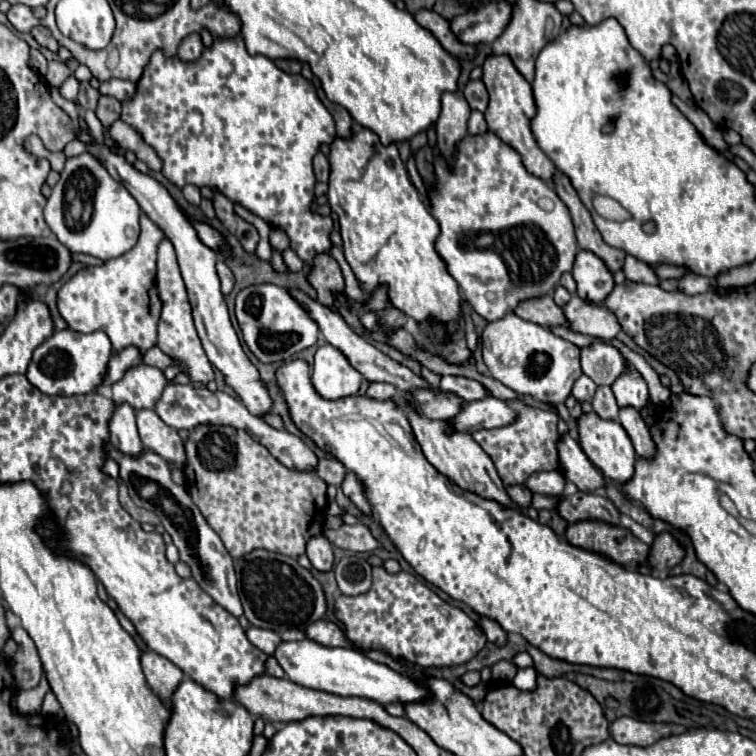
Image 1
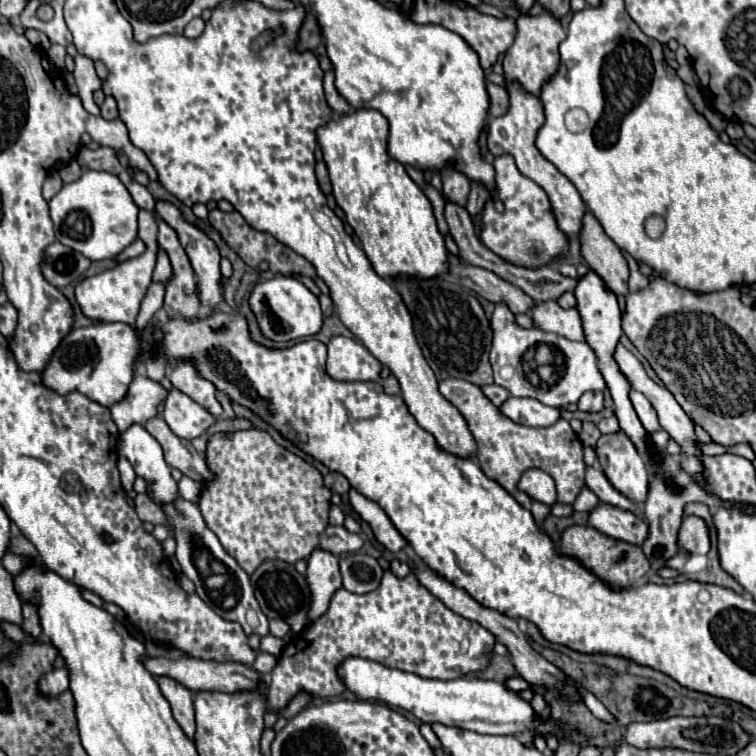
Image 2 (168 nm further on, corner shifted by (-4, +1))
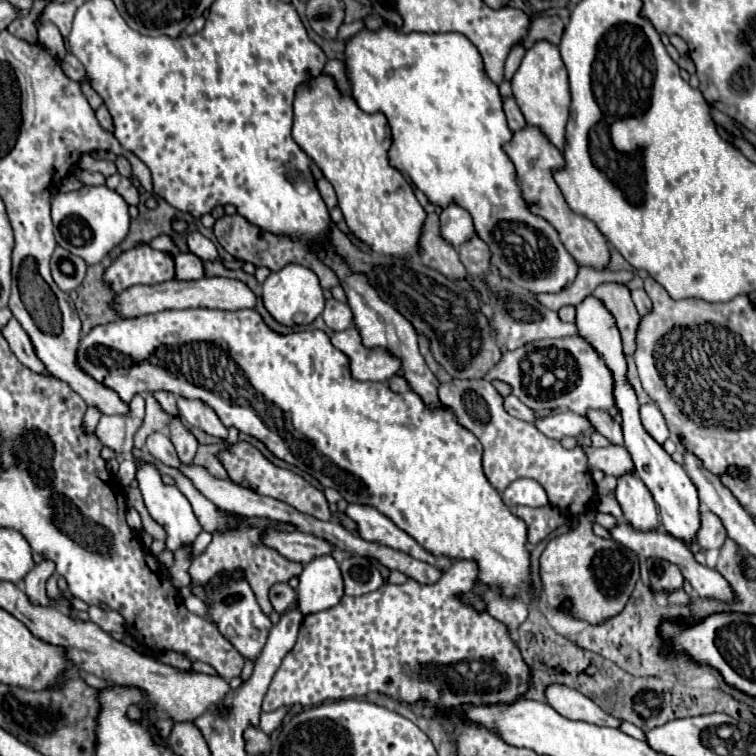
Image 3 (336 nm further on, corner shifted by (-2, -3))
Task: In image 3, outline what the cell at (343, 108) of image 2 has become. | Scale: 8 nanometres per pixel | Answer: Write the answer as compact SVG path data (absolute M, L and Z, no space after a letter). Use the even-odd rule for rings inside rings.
M328 60L324 70L322 70L324 76L330 76L334 82L336 82L336 88L340 90L340 94L348 96L350 92L350 84L346 80L346 70L344 70L344 64L340 60Z

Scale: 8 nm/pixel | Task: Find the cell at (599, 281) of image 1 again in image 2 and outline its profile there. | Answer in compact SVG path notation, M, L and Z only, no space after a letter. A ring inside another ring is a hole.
M590 270L584 278L580 278L576 290L576 310L580 312L580 318L582 318L582 326L584 326L584 338L586 342L590 344L590 348L594 350L596 358L598 358L598 364L600 364L600 372L608 384L608 390L612 394L612 400L614 400L614 410L616 410L616 416L620 420L620 430L632 440L632 444L636 446L636 450L650 458L650 460L660 460L658 458L658 452L656 452L656 446L650 444L650 434L644 430L642 422L638 420L638 414L630 402L630 390L632 390L632 384L630 380L622 374L618 362L614 360L614 350L616 350L616 344L620 342L620 336L622 336L622 326L620 326L620 320L622 320L622 314L620 314L620 308L618 308L618 300L616 300L616 294L612 290L608 290L608 286Z

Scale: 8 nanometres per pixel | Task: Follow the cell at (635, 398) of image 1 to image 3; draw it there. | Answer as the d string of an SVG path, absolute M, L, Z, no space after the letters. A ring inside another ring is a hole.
M654 402L642 404L640 406L640 418L642 418L642 426L644 430L658 442L664 444L664 440L670 436L670 430L664 422L664 414L660 414L660 408Z

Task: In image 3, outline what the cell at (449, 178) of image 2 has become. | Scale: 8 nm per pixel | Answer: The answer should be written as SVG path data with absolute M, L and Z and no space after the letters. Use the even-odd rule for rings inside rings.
M450 204L440 212L440 232L446 242L458 248L474 234L472 216L458 204Z

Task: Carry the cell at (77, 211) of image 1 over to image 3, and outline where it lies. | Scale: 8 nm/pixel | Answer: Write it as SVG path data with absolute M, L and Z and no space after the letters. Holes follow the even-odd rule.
M82 186L74 192L58 192L52 198L52 222L56 244L68 252L80 256L86 264L102 262L126 236L130 230L128 204L120 194L108 190L108 186Z

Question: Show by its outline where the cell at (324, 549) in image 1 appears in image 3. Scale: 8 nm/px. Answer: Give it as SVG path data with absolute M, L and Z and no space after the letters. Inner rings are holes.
M332 556L314 558L304 566L298 586L298 608L302 616L336 606L342 594L344 586L340 568Z

